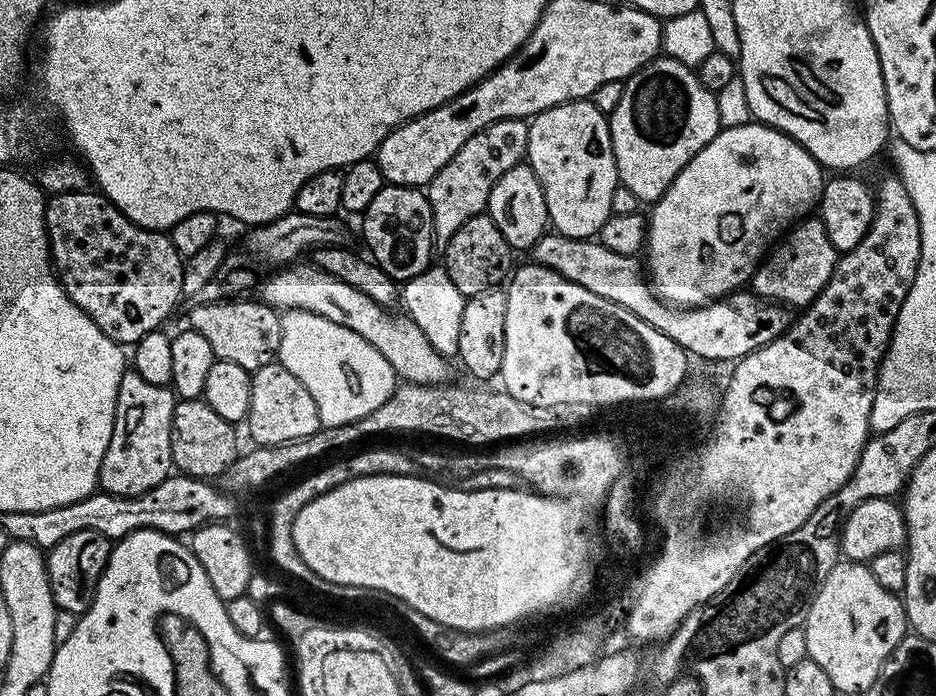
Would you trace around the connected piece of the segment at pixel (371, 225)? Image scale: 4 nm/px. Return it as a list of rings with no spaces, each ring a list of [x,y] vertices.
[[[385,183],[382,190],[370,202],[368,209],[362,213],[364,220],[364,240],[368,243],[367,251],[371,259],[376,261],[390,278],[397,282],[403,282],[422,274],[433,263],[432,248],[434,249],[434,233],[432,230],[432,207],[428,201],[427,191],[420,188],[407,188],[401,184]]]

